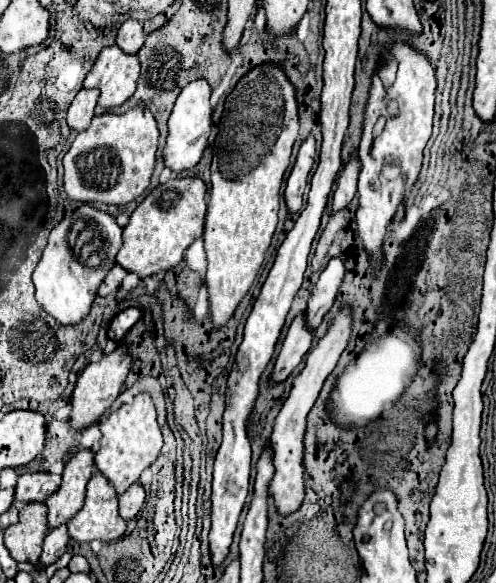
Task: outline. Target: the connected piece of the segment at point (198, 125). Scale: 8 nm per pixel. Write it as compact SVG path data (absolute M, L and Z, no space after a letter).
M194 80L180 92L180 96L174 102L172 114L168 118L168 138L166 138L166 146L162 148L164 166L170 168L174 174L180 174L196 166L204 154L210 136L210 124L212 124L210 86L206 80Z

